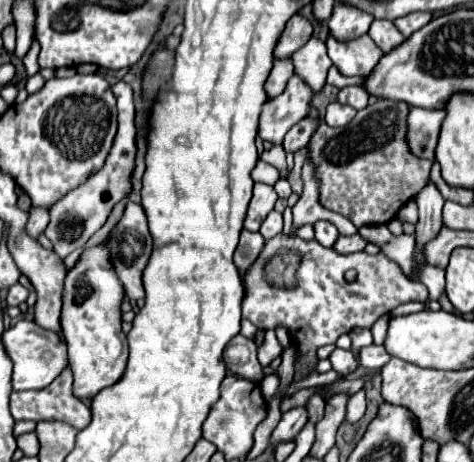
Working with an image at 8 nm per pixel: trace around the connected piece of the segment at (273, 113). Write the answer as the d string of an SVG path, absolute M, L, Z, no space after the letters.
M293 76L283 94L263 104L259 116L259 138L263 142L283 144L283 136L289 128L309 114L311 98L311 88L299 76Z

